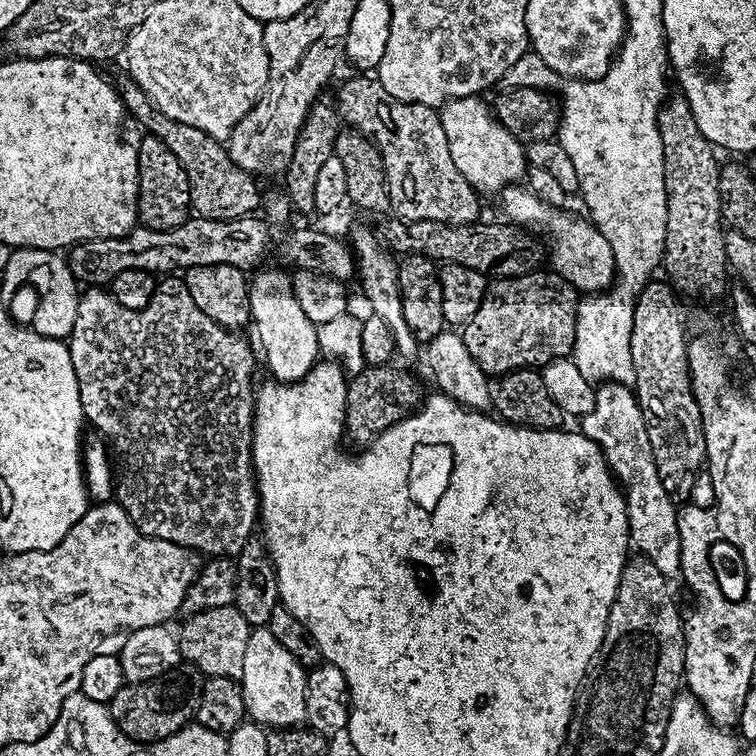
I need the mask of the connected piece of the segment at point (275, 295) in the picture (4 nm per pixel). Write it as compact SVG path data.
M268 268L259 272L250 280L248 306L251 323L256 323L256 336L264 347L264 360L272 371L271 379L276 382L301 380L321 355L316 325L302 314L302 306L298 306L298 298L292 289L292 277L287 271Z

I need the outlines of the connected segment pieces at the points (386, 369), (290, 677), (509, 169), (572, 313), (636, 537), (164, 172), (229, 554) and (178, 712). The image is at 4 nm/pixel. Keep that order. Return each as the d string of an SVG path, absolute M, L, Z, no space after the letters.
M388 364L365 367L359 376L348 380L348 393L344 407L344 431L347 439L359 446L367 446L373 439L386 432L391 424L399 424L422 404L420 384L408 372Z
M267 626L252 628L246 642L242 661L240 689L244 695L244 710L249 721L265 729L295 728L306 721L306 682L308 677L303 664L270 634Z
M479 95L463 96L457 100L450 100L439 109L442 130L446 130L446 142L450 142L450 158L454 158L454 166L466 178L470 187L475 188L477 193L496 192L503 193L504 189L519 185L526 176L526 148L518 139L515 132L501 124L495 116L487 99Z
M551 270L528 271L518 277L493 279L474 316L462 325L462 335L470 358L489 374L511 372L513 368L543 366L552 360L563 360L573 355L578 289Z
M604 382L596 388L594 410L586 414L579 421L579 431L584 433L600 447L611 468L613 477L618 481L621 489L626 490L628 501L628 535L637 553L646 555L663 576L676 578L680 576L680 535L678 534L678 508L675 508L673 497L662 490L662 478L658 478L658 470L654 463L654 454L650 450L650 438L646 434L646 422L636 400L635 391L627 384Z
M144 134L140 136L138 150L138 202L136 214L139 223L154 230L170 230L189 219L192 199L190 186L186 178L186 170L182 170L182 162L166 150L166 142L156 136Z
M164 278L159 281L158 291L154 297L154 303L140 309L139 312L130 310L126 306L122 306L113 298L111 291L101 290L99 287L92 286L81 295L78 302L78 314L74 314L74 326L72 332L67 336L66 343L70 350L70 358L74 362L74 374L78 378L78 390L80 391L80 401L82 402L82 410L84 411L84 420L92 423L97 428L99 435L110 445L110 456L114 461L114 500L115 503L124 507L124 512L130 518L130 522L144 536L153 536L159 540L166 542L174 542L178 546L188 548L193 554L199 554L204 558L236 558L240 552L253 539L254 529L258 524L258 511L260 509L260 497L256 495L256 477L252 471L252 418L254 415L254 383L252 384L252 375L256 372L256 360L252 357L252 348L246 341L240 337L239 331L224 328L218 322L214 322L214 318L206 318L206 314L202 314L202 310L198 310L198 306L194 306L194 298L190 298L188 287L184 285L183 279L180 278Z
M177 666L165 672L159 680L147 680L141 684L125 683L106 707L122 734L137 744L157 744L190 723L196 715L196 697L199 695L200 684L196 669Z

